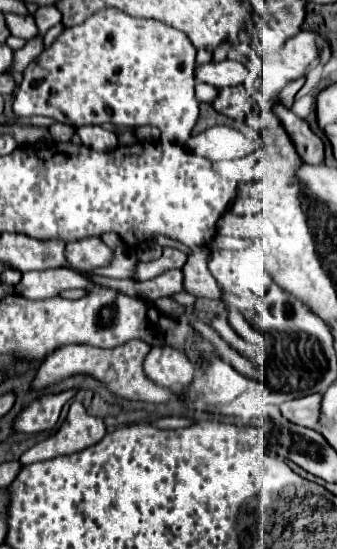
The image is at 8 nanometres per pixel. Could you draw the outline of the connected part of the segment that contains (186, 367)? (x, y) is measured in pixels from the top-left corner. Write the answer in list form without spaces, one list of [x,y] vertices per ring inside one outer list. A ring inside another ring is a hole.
[[[152,347],[152,351],[144,359],[144,371],[154,383],[162,387],[184,387],[194,379],[192,363],[184,353],[172,347]]]

